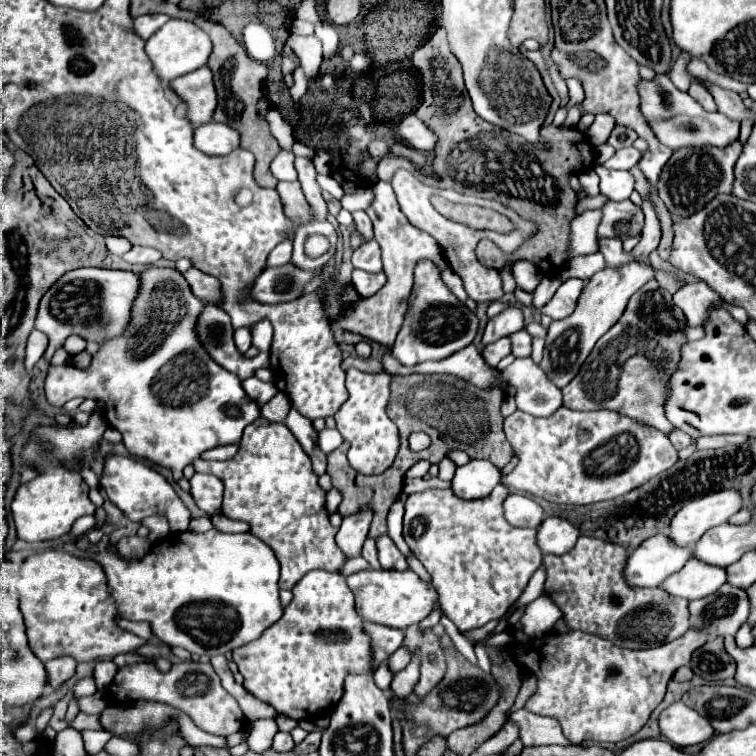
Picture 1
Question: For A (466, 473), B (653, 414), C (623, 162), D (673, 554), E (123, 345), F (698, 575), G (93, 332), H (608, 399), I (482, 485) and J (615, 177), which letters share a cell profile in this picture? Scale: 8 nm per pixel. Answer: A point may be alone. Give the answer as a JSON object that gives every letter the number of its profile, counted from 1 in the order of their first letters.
{"A":1,"B":2,"C":3,"D":4,"E":5,"F":6,"G":7,"H":2,"I":1,"J":8}

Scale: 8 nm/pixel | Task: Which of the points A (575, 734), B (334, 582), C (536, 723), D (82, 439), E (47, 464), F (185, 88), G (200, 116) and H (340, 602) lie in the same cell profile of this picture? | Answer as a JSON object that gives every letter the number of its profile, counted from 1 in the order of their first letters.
{"A":1,"B":2,"C":3,"D":4,"E":4,"F":5,"G":5,"H":2}

